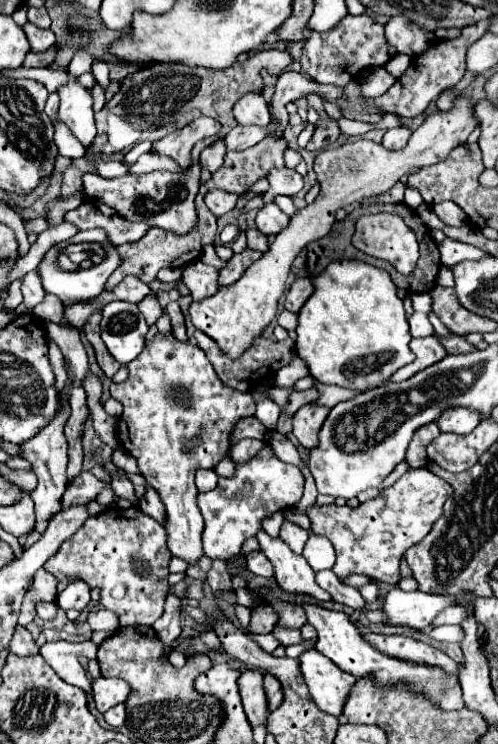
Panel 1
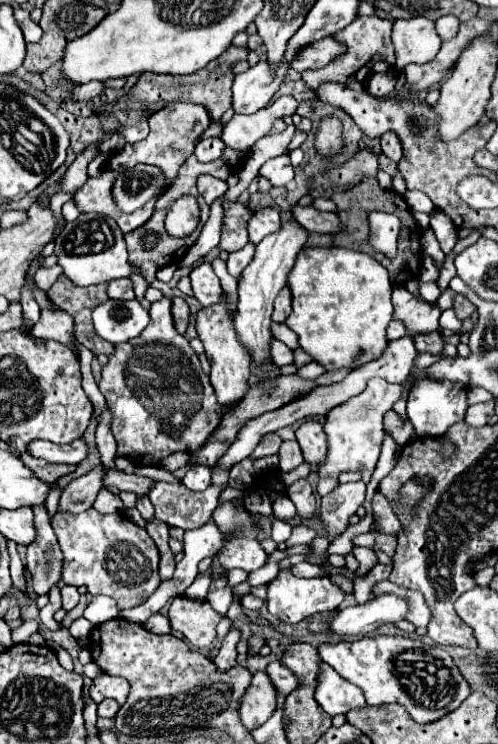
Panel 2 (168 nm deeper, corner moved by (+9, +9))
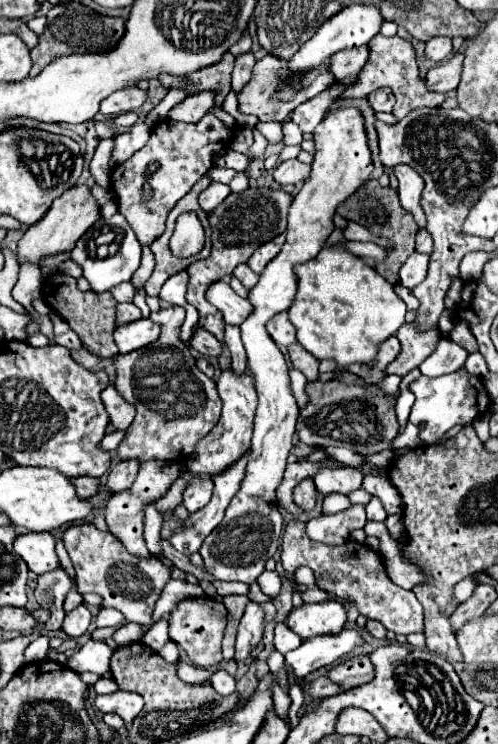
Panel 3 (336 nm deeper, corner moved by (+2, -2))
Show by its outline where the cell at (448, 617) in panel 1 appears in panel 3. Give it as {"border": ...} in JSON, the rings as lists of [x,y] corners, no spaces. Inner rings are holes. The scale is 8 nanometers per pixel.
{"border":[[[289,520],[281,544],[281,564],[289,582],[295,582],[297,568],[311,568],[315,574],[315,586],[337,596],[339,600],[353,602],[361,616],[381,622],[395,634],[407,636],[411,632],[423,632],[423,608],[419,600],[411,590],[403,590],[391,582],[379,552],[375,552],[367,544],[359,544],[355,540],[347,540],[339,546],[315,542],[307,536],[303,520]]]}

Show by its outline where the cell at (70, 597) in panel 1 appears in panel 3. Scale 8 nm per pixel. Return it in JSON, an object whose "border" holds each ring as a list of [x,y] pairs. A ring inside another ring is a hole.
{"border":[[[81,604],[81,606],[77,606],[75,610],[71,610],[71,612],[65,616],[63,632],[65,632],[69,638],[79,638],[79,636],[83,636],[83,634],[87,632],[89,622],[91,622],[91,612]]]}

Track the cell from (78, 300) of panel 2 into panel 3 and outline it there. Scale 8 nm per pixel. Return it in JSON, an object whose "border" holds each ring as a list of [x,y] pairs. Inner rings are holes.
{"border":[[[53,272],[45,278],[47,282],[43,282],[43,300],[51,306],[53,312],[57,312],[67,324],[69,328],[79,336],[79,340],[83,342],[83,346],[99,356],[99,358],[113,358],[119,354],[117,344],[113,340],[113,332],[115,332],[115,310],[117,310],[117,300],[109,294],[109,292],[81,292],[77,288],[77,280],[63,274],[63,272]]]}

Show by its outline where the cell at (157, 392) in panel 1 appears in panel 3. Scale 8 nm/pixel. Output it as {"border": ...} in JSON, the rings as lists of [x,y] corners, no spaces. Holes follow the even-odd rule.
{"border":[[[171,306],[159,310],[157,314],[151,314],[151,320],[161,324],[161,338],[147,348],[119,354],[115,358],[115,386],[119,394],[137,408],[137,416],[127,428],[127,438],[117,450],[121,460],[173,460],[183,464],[193,454],[195,444],[219,422],[221,398],[215,382],[195,366],[189,348],[179,340],[185,308]]]}

